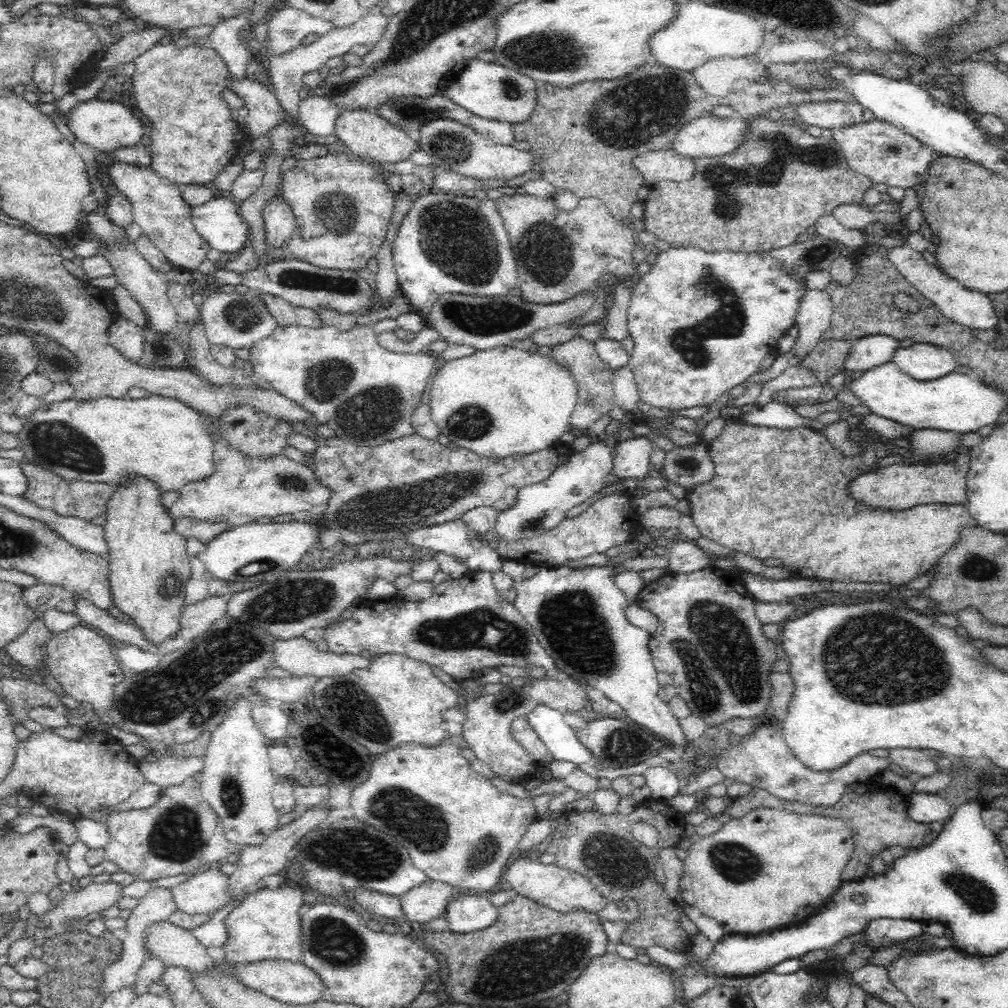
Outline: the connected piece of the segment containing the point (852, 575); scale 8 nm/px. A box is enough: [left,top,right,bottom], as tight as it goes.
[690,419,979,585]

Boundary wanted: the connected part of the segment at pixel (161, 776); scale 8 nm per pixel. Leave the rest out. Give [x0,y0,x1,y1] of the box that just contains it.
[137,753,203,788]

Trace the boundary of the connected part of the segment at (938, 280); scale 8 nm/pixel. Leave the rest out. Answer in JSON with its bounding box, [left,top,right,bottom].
[889,245,996,328]

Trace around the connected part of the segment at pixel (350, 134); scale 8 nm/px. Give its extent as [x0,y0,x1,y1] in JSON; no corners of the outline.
[334,109,419,162]

